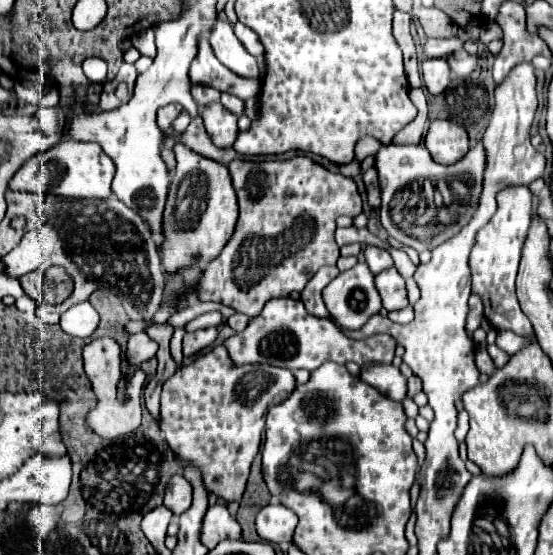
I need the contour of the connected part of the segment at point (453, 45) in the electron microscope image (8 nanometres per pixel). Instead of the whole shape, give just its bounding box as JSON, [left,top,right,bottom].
[425,38,461,58]

